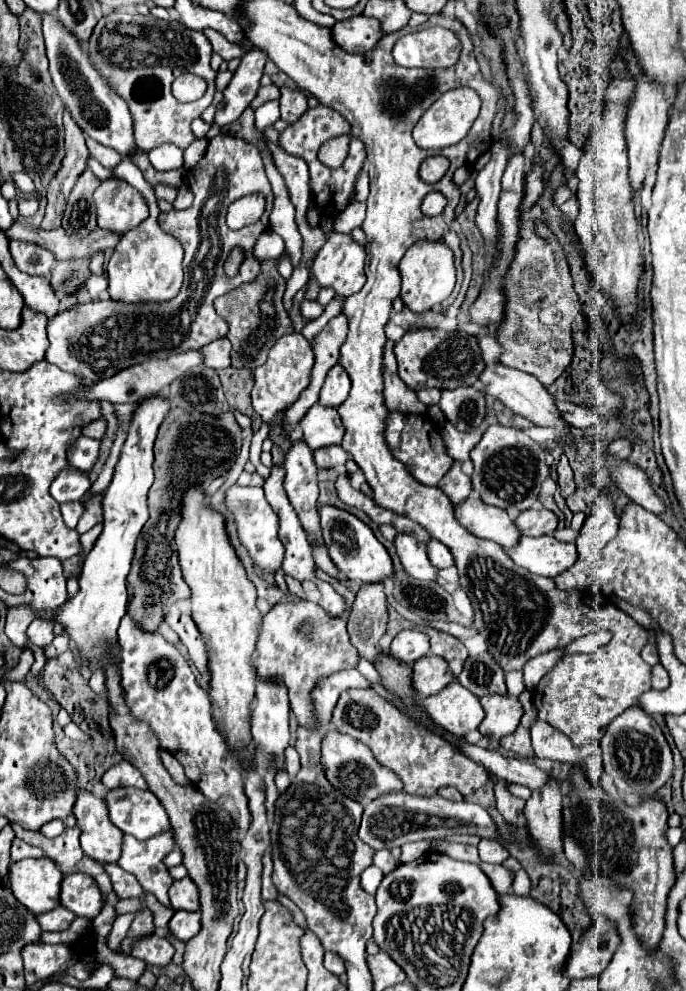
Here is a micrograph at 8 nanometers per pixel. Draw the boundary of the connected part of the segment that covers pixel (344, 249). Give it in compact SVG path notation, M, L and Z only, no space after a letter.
M323 216L321 226L325 232L329 232L327 244L319 250L315 262L313 262L313 276L319 282L321 288L333 288L335 294L347 298L361 290L365 282L365 248L359 246L351 234L339 234L333 230L333 218Z

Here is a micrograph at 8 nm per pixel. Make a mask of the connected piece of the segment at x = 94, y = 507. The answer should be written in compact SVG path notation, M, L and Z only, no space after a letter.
M85 494L83 496L83 502L85 502L85 512L83 512L83 516L79 518L79 524L77 524L77 532L79 534L83 534L83 532L87 532L93 524L97 524L97 522L101 522L101 506L99 506L99 502L101 502L101 494L97 494L97 496L89 496L89 494Z

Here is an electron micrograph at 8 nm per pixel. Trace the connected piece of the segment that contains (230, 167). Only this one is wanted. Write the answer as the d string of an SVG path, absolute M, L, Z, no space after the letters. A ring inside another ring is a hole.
M217 134L209 140L207 152L199 164L191 168L189 186L195 194L191 208L159 214L159 226L167 234L175 236L185 248L185 282L181 292L167 302L125 304L107 298L59 310L47 324L51 342L45 356L47 362L65 372L75 372L75 376L83 380L101 380L123 368L145 362L147 358L167 358L167 354L175 354L177 350L203 348L227 334L227 322L215 312L213 300L243 282L251 282L259 272L259 258L255 258L253 248L257 238L269 228L269 212L273 206L271 184L253 144L229 134ZM247 194L263 194L267 200L265 212L259 222L231 232L225 224L227 206ZM235 246L245 250L245 262L235 278L227 278L223 262L227 260L227 252Z

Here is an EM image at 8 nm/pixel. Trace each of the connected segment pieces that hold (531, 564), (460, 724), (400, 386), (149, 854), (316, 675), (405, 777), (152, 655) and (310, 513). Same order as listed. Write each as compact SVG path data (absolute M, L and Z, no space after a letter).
M553 534L551 536L521 536L519 544L507 550L511 560L529 570L531 574L555 578L557 574L569 570L577 562L577 548L575 544L561 542Z
M451 682L435 696L423 700L429 716L455 736L465 736L477 730L485 718L485 710L475 694L463 688L459 682Z
M387 340L383 348L383 394L385 405L389 410L402 414L426 415L427 407L422 404L413 390L407 390L403 380L397 374L397 362L393 354L393 340Z
M171 832L149 838L147 842L139 842L131 836L123 836L121 856L117 860L117 864L123 870L131 872L139 880L145 892L153 892L157 900L167 908L171 908L167 890L173 880L167 868L163 866L163 856L173 848L175 848L175 838Z
M297 600L281 602L273 606L263 616L263 626L257 642L257 674L265 680L279 678L289 690L291 710L297 716L301 726L315 726L313 706L309 692L319 678L325 678L333 672L353 668L357 664L357 650L349 644L349 634L345 630L345 620L333 618L319 604Z
M373 688L345 690L339 696L339 702L333 710L333 726L335 730L367 744L373 750L377 762L391 768L403 780L407 794L433 796L439 788L453 786L463 796L469 796L489 780L487 770L483 766L461 756L439 736L433 736L417 728L409 718L405 718L393 704L389 704Z
M125 614L119 626L119 648L121 688L131 716L149 724L151 732L159 740L159 748L167 750L181 762L187 778L207 800L229 812L237 830L249 830L251 812L243 790L243 770L227 748L225 738L217 732L207 692L195 682L187 660L159 632L147 634L139 630L129 614Z
M299 440L299 446L291 448L291 454L285 458L285 486L291 498L291 504L301 520L301 526L307 534L307 542L315 546L325 546L319 526L319 512L317 512L317 466L313 462L313 452Z

